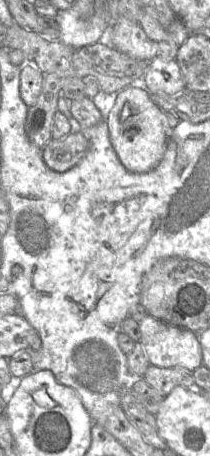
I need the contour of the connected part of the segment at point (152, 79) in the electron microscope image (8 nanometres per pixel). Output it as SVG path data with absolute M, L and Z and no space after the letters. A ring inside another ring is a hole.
M153 58L143 76L147 90L152 94L175 96L185 90L185 83L176 60Z

